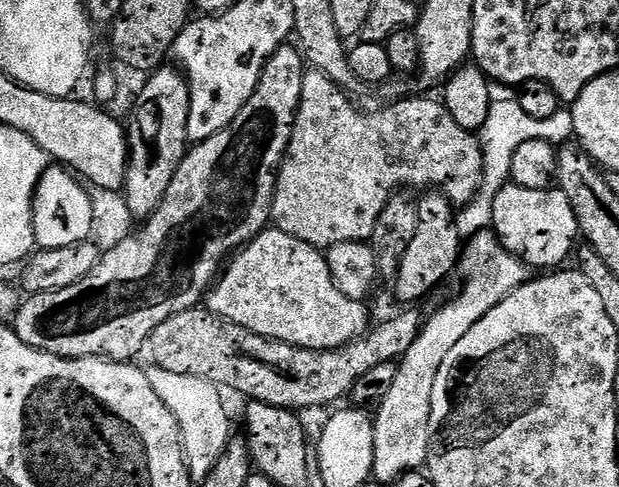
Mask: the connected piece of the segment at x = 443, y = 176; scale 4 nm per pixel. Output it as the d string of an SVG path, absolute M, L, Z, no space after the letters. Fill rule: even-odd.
M307 69L292 140L278 169L270 209L277 230L325 252L336 244L369 240L380 212L384 212L392 195L403 188L426 185L440 188L458 208L468 205L478 194L483 178L483 150L478 135L473 130L460 128L445 104L430 98L402 98L383 110L370 110L365 114L350 103L346 94L349 93L324 76L324 72Z

